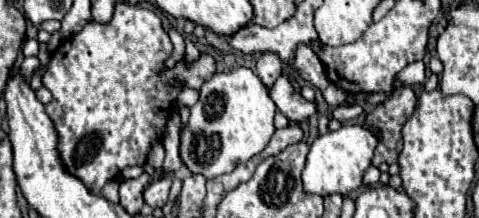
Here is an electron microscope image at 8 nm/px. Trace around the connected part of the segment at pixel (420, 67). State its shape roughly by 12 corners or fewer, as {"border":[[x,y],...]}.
{"border":[[409,64],[395,76],[401,84],[423,84],[425,64]]}

